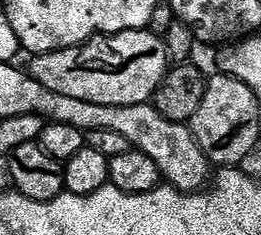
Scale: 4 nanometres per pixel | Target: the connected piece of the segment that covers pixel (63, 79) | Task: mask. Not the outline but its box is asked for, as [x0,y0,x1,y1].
[31,29,170,107]

